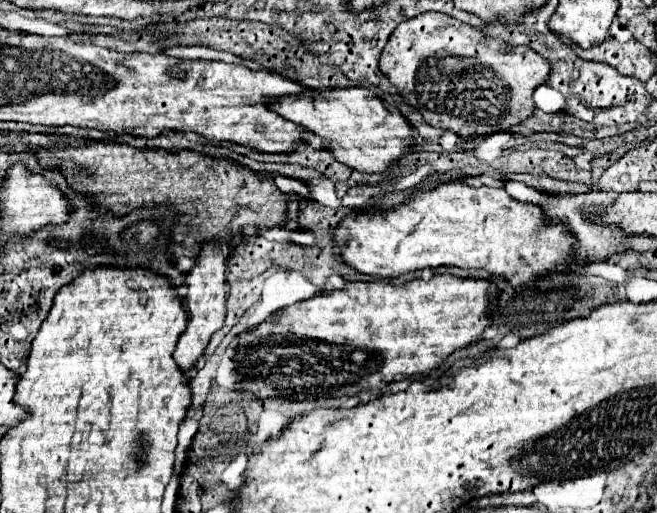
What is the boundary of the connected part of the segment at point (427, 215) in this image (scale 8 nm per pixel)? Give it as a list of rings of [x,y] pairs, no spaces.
[[[448,182],[448,184],[440,184],[438,188],[434,190],[422,190],[422,192],[416,192],[412,194],[406,202],[402,202],[398,208],[390,208],[390,210],[362,210],[362,212],[350,212],[346,218],[340,220],[340,224],[336,226],[336,232],[334,232],[334,242],[336,246],[340,248],[340,256],[342,260],[362,272],[362,274],[368,274],[368,276],[380,276],[380,278],[394,278],[394,276],[400,276],[400,274],[406,274],[406,272],[414,272],[414,270],[424,270],[426,266],[428,268],[440,268],[440,266],[458,266],[458,268],[484,268],[492,274],[500,274],[504,276],[512,286],[518,286],[522,282],[532,282],[532,280],[538,280],[542,276],[546,276],[554,266],[558,264],[570,264],[570,250],[572,250],[572,244],[574,244],[574,238],[564,232],[564,226],[562,224],[546,224],[544,220],[544,214],[538,206],[532,206],[532,204],[522,204],[514,198],[510,198],[506,194],[504,188],[488,188],[488,186],[482,186],[482,188],[470,188],[462,182]]]

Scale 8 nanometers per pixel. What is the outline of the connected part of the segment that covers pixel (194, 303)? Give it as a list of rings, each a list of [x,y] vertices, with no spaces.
[[[206,244],[206,248],[202,248],[202,252],[196,258],[194,268],[186,274],[186,286],[188,286],[188,294],[184,298],[186,302],[186,316],[188,316],[188,326],[184,330],[184,334],[178,340],[178,348],[174,352],[174,360],[180,364],[180,370],[186,372],[190,366],[196,364],[196,360],[202,356],[202,352],[206,350],[210,336],[224,326],[224,318],[226,318],[226,296],[228,296],[228,286],[226,286],[226,258],[220,250],[220,246],[216,244]]]

